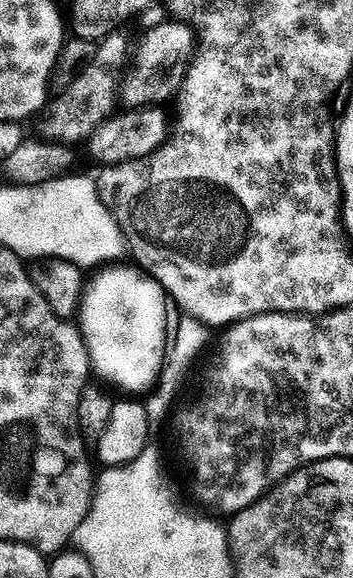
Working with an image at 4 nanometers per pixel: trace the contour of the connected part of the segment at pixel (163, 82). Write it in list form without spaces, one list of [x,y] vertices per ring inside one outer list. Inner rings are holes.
[[[164,21],[161,25],[157,25],[156,27],[148,27],[146,28],[146,31],[144,32],[145,37],[143,41],[139,45],[139,49],[136,51],[134,50],[133,53],[133,63],[135,59],[135,65],[131,69],[131,73],[128,75],[127,79],[126,77],[122,80],[121,83],[121,103],[124,108],[127,109],[134,109],[136,107],[153,107],[156,105],[163,105],[166,104],[166,99],[176,94],[178,92],[178,89],[183,84],[183,79],[187,76],[187,69],[191,66],[193,56],[195,55],[197,51],[197,36],[194,31],[191,30],[190,27],[187,26],[186,23],[182,21]]]

